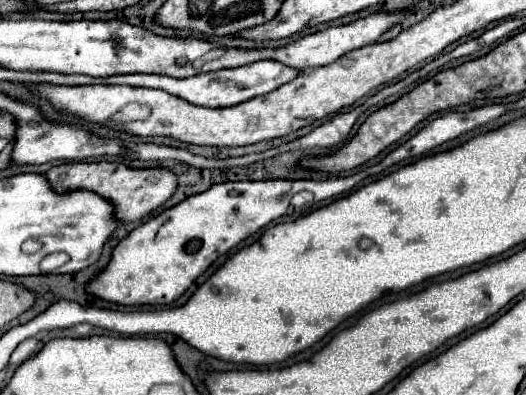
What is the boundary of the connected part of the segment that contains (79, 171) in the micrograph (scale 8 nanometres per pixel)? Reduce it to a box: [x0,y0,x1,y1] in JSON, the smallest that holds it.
[46,162,178,222]

